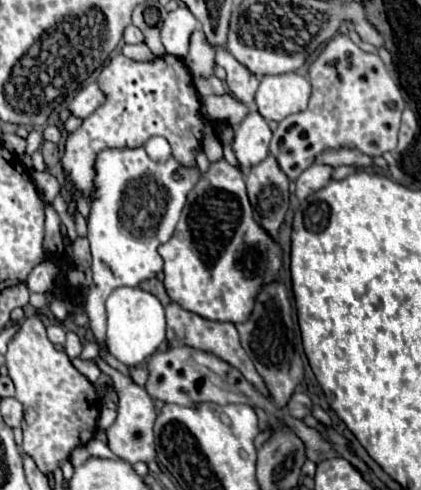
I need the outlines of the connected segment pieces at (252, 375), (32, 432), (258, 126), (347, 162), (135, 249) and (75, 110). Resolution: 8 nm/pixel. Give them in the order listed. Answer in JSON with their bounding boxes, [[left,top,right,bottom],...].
[[167,302,269,396],[5,316,99,474],[233,110,271,174],[317,150,373,168],[85,146,199,344],[69,78,107,118]]

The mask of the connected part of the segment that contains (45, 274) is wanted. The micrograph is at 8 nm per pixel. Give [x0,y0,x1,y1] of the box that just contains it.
[25,262,59,294]

